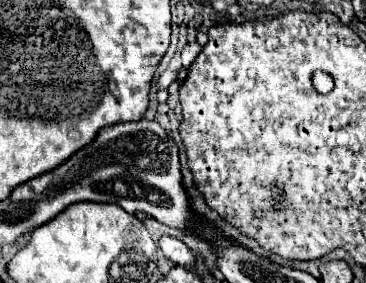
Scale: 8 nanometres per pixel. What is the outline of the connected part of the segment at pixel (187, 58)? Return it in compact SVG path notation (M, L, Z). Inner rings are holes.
M197 41L188 43L181 52L182 66L188 69L194 60L200 54L202 46L197 43Z

